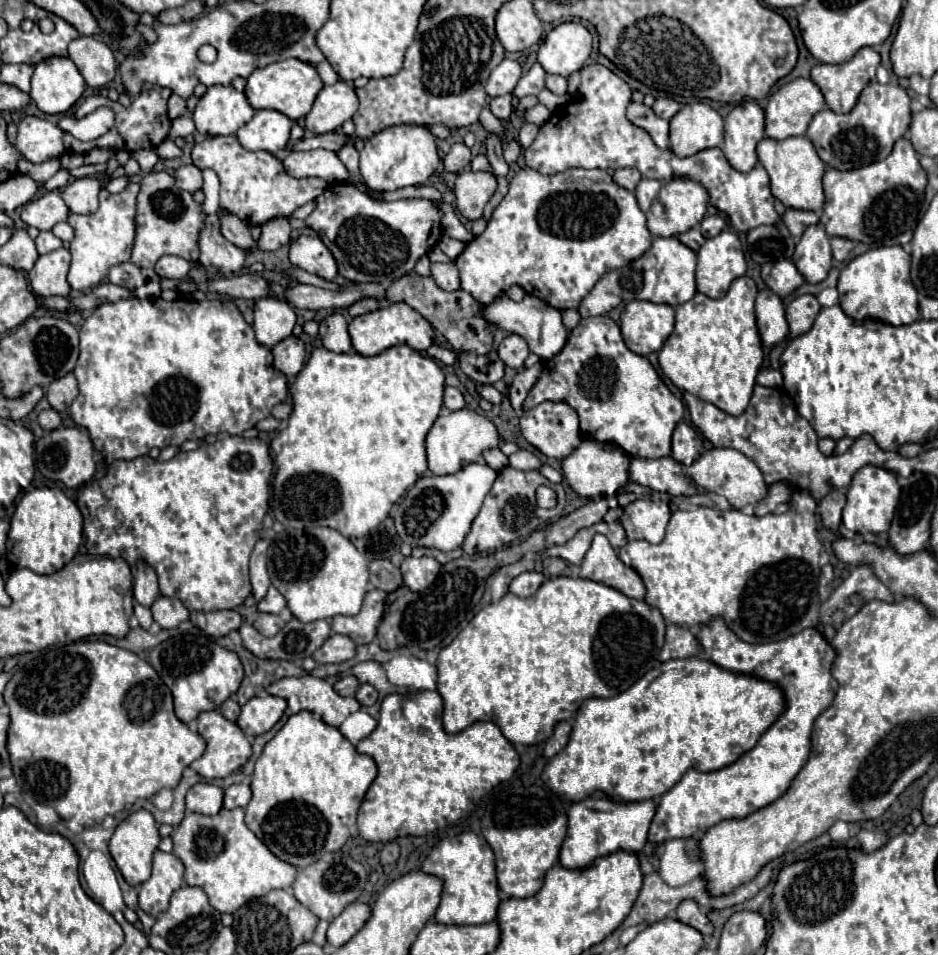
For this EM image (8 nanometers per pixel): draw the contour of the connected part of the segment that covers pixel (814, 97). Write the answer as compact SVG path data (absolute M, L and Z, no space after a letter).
M794 79L782 85L766 105L766 137L788 139L804 135L812 117L826 107L812 79Z

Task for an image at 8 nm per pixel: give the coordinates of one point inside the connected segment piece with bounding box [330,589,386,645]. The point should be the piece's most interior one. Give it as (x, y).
(361, 628)

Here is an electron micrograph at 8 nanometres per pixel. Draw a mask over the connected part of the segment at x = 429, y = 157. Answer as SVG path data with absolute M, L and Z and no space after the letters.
M394 125L364 143L360 149L360 173L374 191L396 191L406 185L424 185L440 163L436 139L420 125Z

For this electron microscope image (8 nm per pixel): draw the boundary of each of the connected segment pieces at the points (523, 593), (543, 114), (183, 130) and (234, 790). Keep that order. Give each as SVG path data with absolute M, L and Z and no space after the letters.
M536 571L522 573L522 575L518 575L510 583L508 591L514 593L514 595L518 595L518 597L530 597L530 595L534 595L538 591L538 587L542 585L542 581L544 581L544 575L542 573L536 573Z
M538 103L538 105L534 105L532 109L528 109L528 115L526 115L526 121L528 121L528 123L544 125L548 119L550 119L550 111L548 111L546 105Z
M182 115L178 119L172 121L172 127L170 127L170 133L168 133L168 139L176 139L176 137L186 137L190 133L194 133L196 127L194 127L194 121L190 115Z
M236 783L224 789L224 807L226 809L236 809L236 807L246 807L250 801L250 787L248 783Z

